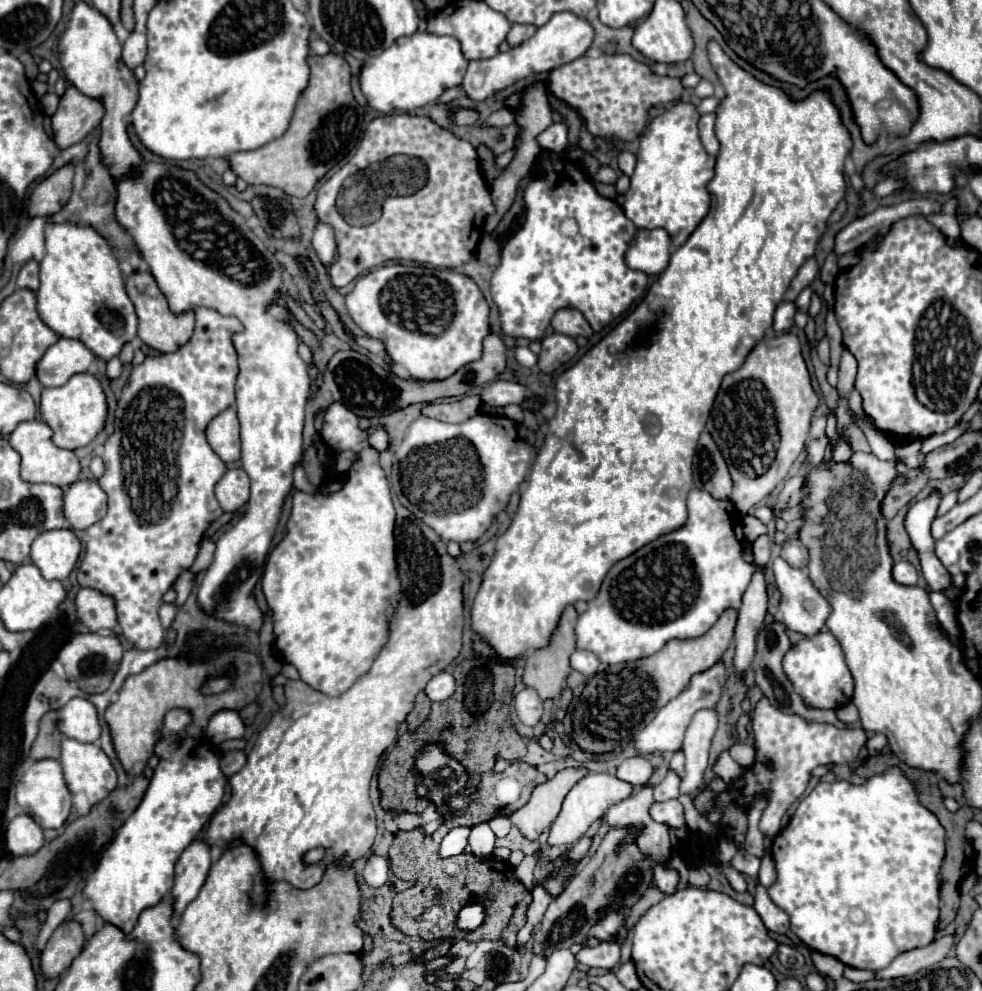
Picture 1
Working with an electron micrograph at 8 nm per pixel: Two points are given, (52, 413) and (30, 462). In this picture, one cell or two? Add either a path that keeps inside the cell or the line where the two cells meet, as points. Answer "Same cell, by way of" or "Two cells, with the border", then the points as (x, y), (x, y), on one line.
Two cells, with the border (39, 417), (46, 422), (46, 425), (50, 426), (50, 429), (53, 429), (53, 442), (57, 446), (59, 446), (59, 448), (74, 450), (78, 452)

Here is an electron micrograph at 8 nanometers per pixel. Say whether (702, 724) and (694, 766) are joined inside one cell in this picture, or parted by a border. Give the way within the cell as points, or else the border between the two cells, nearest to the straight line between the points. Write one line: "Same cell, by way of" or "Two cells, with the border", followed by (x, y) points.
Same cell, by way of (696, 745)

